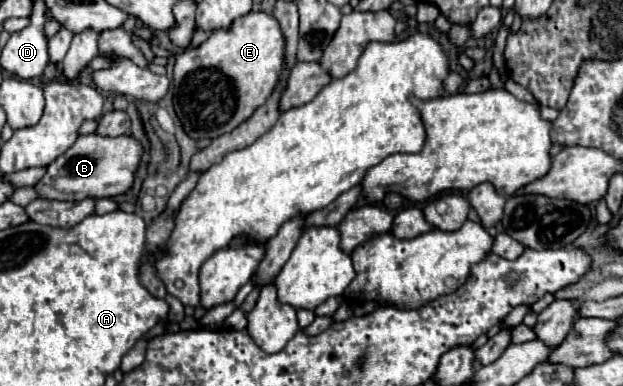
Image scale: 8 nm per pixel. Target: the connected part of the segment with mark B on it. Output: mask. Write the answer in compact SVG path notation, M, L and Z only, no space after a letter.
M86 134L78 136L78 140L48 166L42 182L36 184L38 196L46 196L50 200L84 200L86 196L94 198L114 198L128 192L134 184L136 170L142 160L142 144L130 134L122 136L100 136Z

